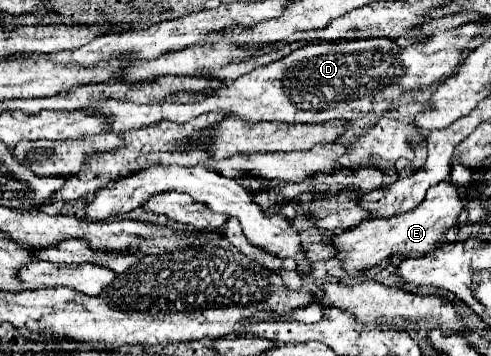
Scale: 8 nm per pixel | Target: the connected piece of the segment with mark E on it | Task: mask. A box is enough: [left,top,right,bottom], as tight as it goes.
[331,181,465,273]

